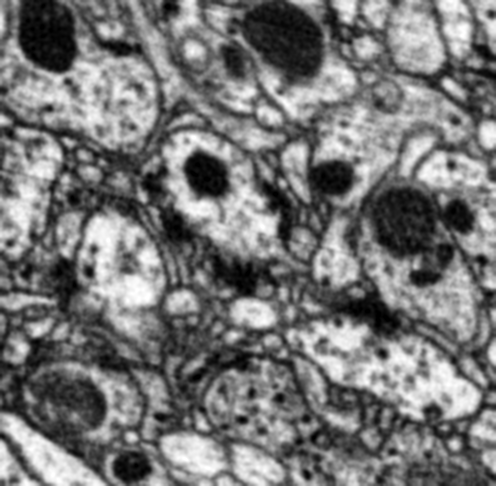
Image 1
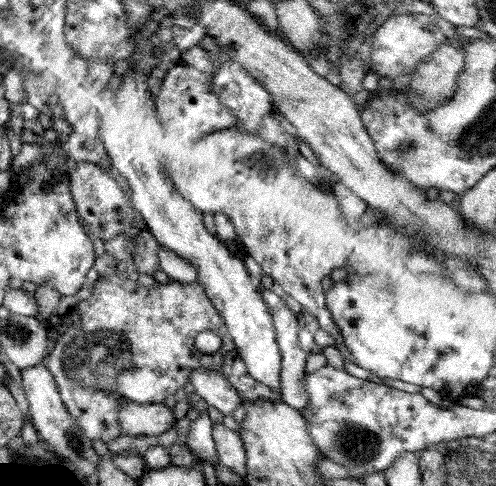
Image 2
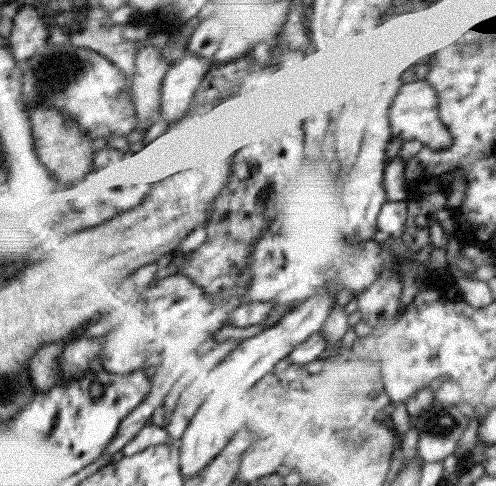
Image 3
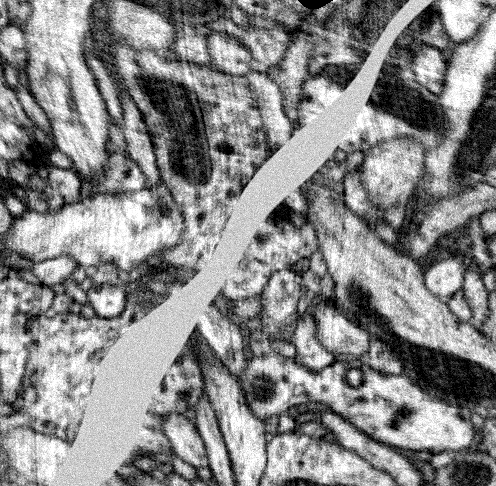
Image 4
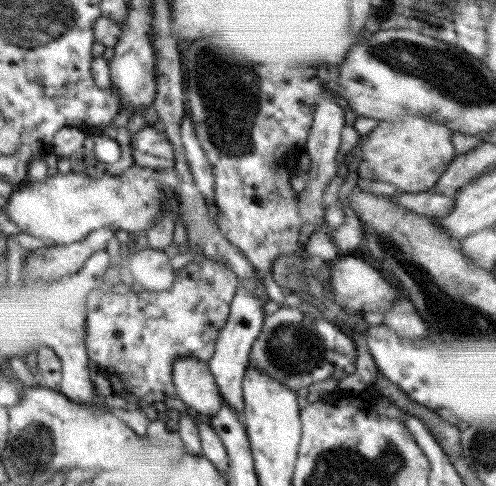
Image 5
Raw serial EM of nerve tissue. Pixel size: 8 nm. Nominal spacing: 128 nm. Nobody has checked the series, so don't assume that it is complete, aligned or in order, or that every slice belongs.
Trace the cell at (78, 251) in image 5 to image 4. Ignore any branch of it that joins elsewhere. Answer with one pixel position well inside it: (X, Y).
(53, 271)

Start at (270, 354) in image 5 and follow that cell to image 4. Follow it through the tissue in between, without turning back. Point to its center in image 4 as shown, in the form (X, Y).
(389, 407)

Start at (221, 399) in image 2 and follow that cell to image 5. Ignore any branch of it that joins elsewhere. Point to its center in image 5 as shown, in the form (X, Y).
(191, 380)

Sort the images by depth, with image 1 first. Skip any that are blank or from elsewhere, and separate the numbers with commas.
1, 2, 3, 4, 5

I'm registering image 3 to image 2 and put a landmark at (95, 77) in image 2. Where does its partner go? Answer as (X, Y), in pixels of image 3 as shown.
(402, 166)

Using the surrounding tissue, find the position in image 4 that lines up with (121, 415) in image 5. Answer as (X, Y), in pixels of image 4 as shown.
(53, 433)

